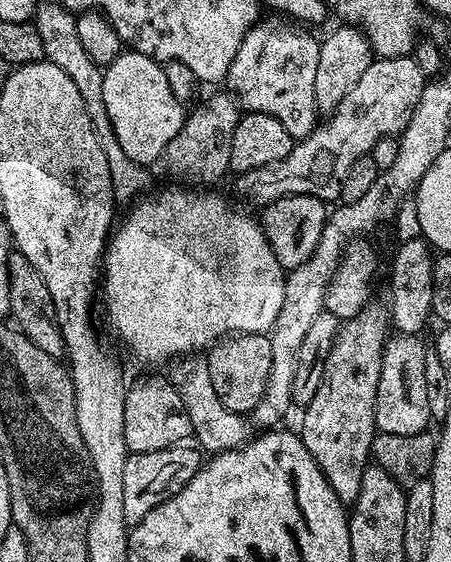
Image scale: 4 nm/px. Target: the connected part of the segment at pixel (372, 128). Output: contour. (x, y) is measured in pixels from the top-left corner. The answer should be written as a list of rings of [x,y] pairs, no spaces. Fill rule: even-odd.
[[[413,56],[371,60],[368,71],[360,75],[352,91],[340,99],[333,113],[323,120],[326,121],[323,125],[322,122],[315,124],[314,130],[295,143],[284,159],[237,174],[233,178],[235,191],[242,197],[251,197],[258,207],[292,195],[308,195],[327,203],[337,202],[352,163],[373,154],[380,139],[401,134],[406,128],[427,80]]]

